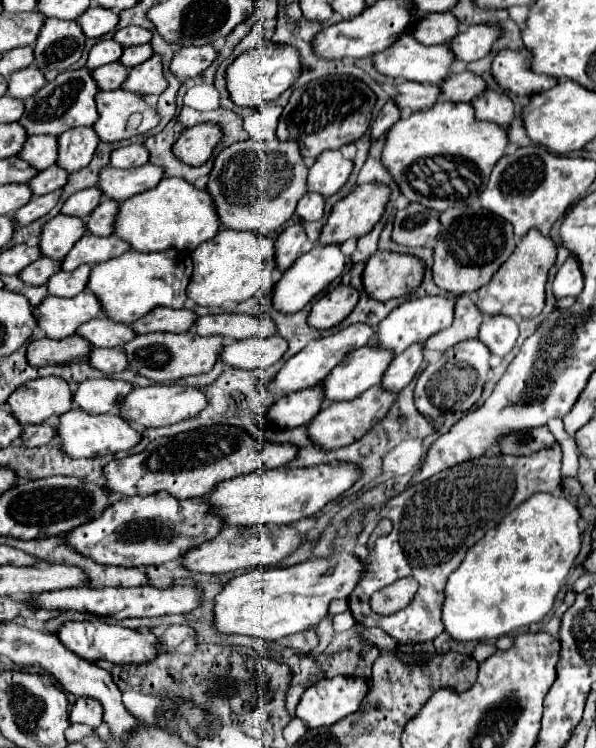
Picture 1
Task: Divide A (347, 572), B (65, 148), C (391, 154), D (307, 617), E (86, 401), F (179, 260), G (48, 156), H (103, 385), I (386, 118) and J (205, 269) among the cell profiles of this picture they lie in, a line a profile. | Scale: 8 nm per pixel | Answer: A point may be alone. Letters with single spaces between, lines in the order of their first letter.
A D
B
C
E H
F
G
I
J

